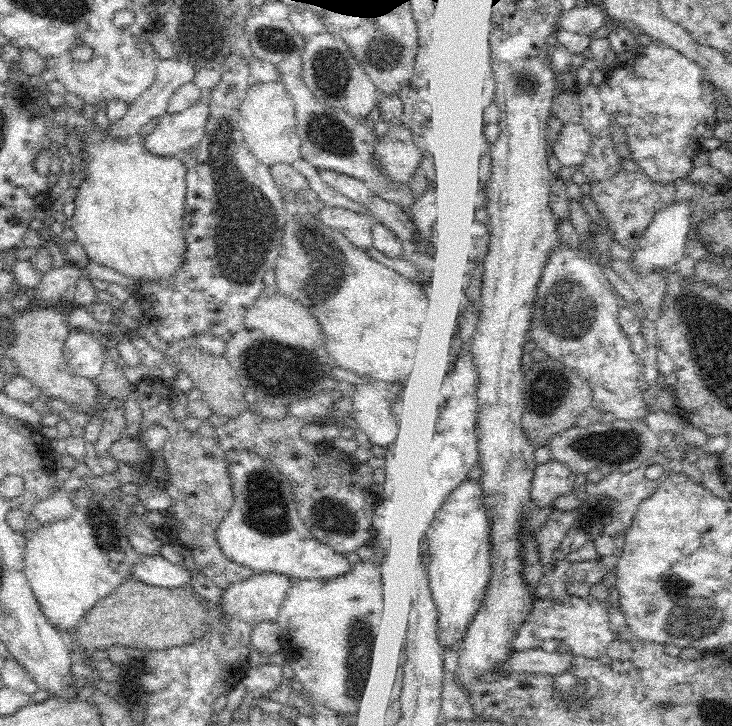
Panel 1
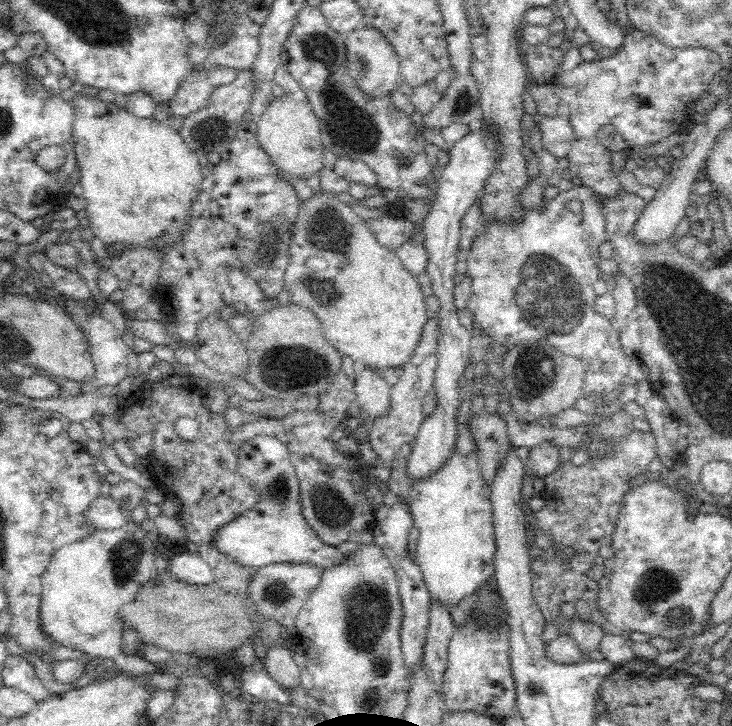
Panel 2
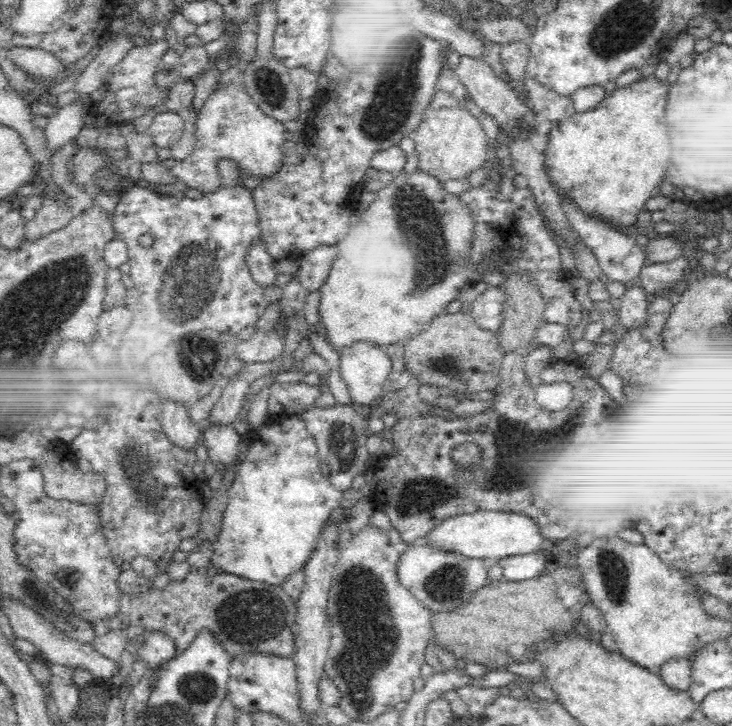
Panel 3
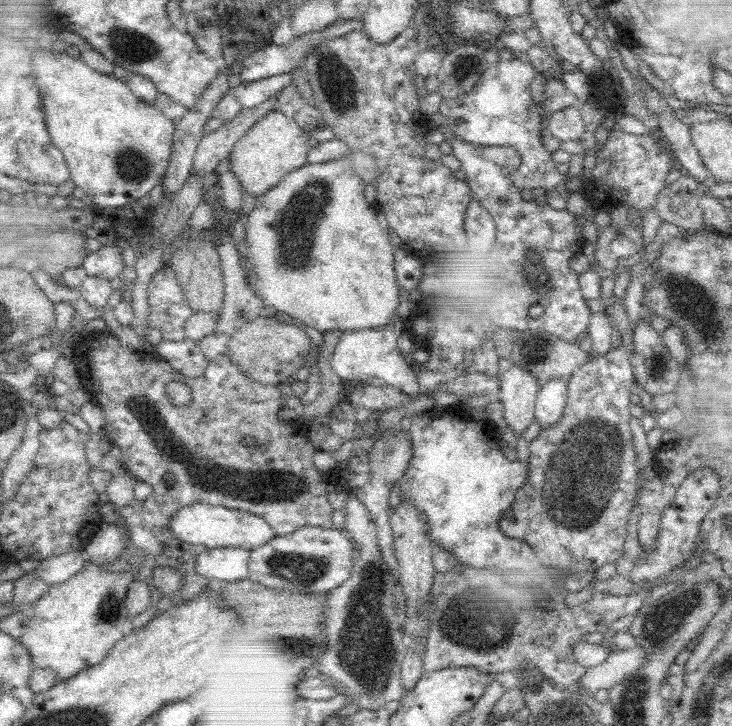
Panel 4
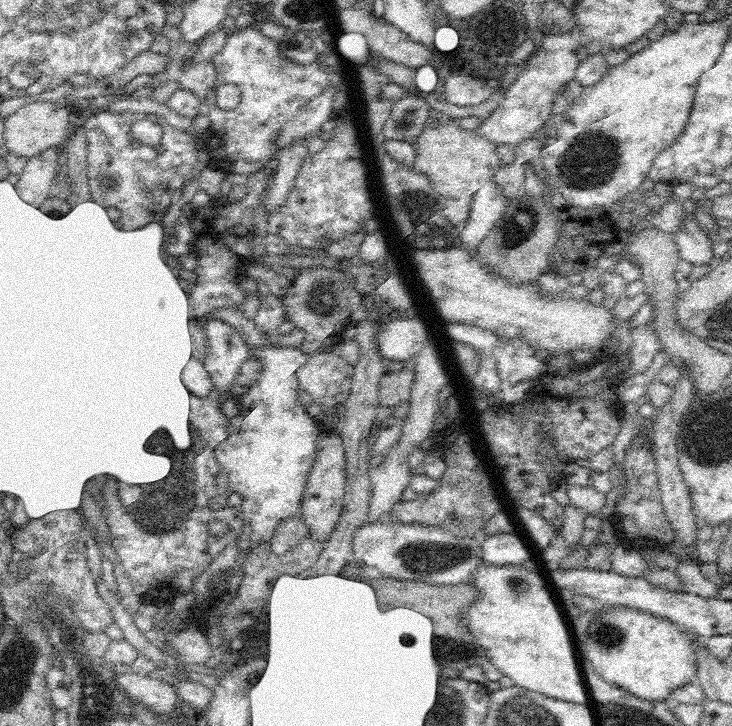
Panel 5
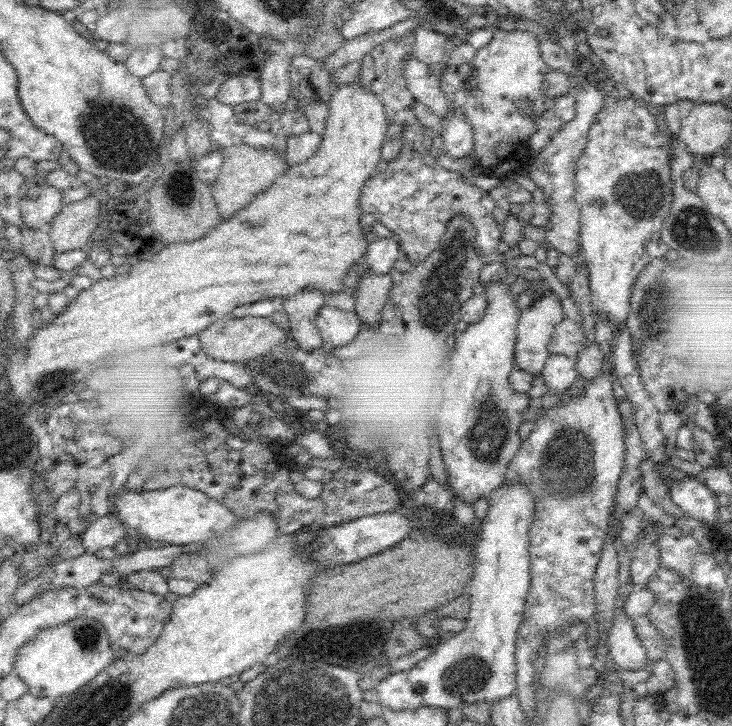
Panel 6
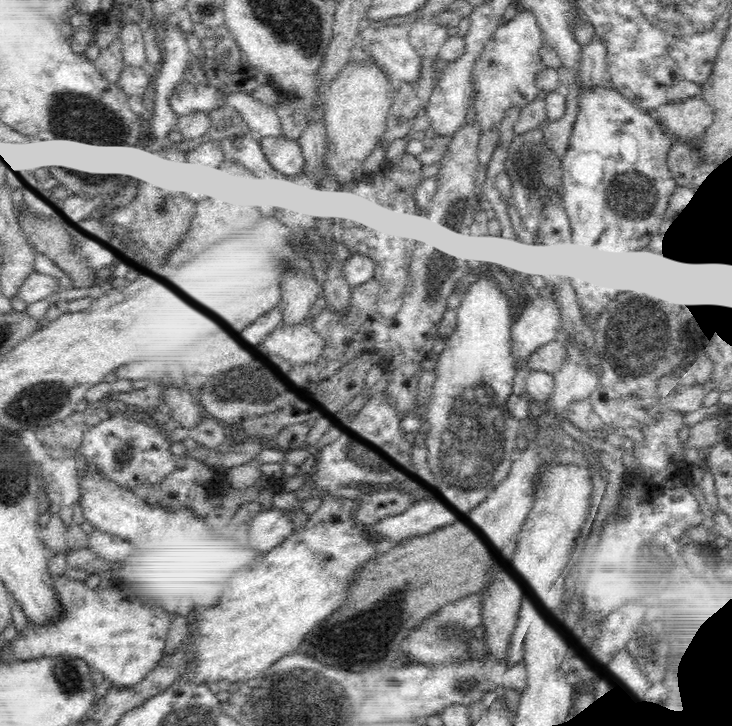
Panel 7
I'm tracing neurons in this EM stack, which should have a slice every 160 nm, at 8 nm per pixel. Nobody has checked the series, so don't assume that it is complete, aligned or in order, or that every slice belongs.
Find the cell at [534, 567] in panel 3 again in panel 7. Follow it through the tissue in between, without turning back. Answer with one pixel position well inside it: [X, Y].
[268, 529]

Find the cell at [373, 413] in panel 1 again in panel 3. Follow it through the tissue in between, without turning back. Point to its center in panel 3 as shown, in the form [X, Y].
[364, 367]

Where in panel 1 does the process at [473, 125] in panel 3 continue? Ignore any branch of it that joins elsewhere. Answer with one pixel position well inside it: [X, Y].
[267, 114]

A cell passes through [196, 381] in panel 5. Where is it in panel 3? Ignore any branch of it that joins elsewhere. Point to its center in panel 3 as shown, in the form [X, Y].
[183, 434]

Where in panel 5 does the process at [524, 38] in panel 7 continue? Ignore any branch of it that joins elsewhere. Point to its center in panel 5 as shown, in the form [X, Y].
[272, 91]

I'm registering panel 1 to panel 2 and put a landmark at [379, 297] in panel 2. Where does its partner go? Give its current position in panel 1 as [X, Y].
[361, 295]

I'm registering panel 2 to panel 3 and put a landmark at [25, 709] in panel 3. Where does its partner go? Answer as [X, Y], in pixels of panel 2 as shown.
[706, 709]

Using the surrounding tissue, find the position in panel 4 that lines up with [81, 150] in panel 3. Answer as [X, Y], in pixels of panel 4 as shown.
[650, 150]

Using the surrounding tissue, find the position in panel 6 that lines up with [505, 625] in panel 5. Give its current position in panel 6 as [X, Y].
[233, 625]

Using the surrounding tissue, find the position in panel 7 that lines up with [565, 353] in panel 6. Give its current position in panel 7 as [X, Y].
[549, 381]

